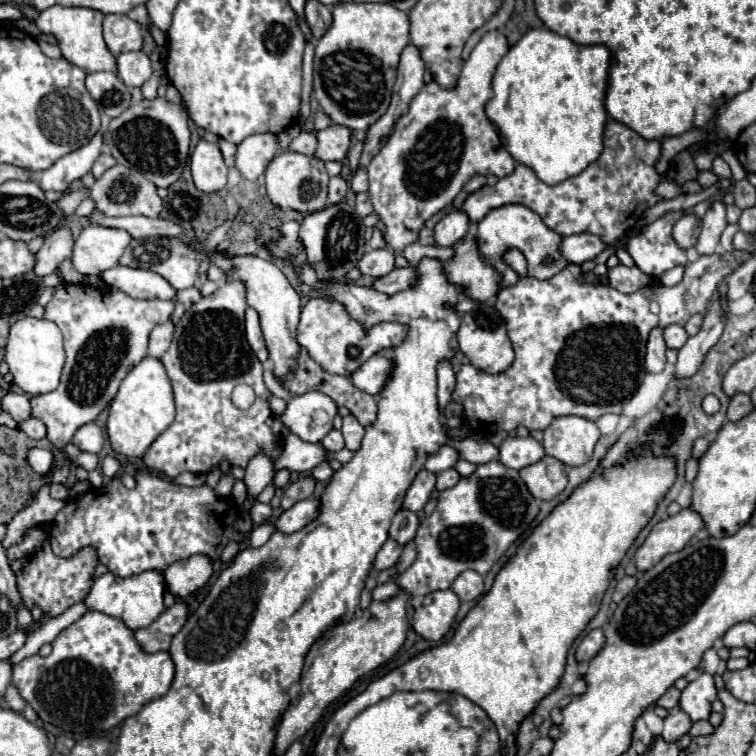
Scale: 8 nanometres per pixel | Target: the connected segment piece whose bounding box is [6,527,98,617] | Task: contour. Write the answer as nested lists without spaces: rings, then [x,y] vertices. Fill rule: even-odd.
[[[42,527],[28,529],[24,541],[18,543],[16,547],[10,547],[6,553],[8,553],[10,567],[18,577],[18,591],[22,595],[24,605],[28,609],[40,605],[48,617],[58,617],[68,607],[72,607],[74,603],[82,601],[88,595],[92,587],[92,573],[94,567],[98,565],[96,551],[92,547],[80,549],[70,559],[54,555],[48,543],[48,533]]]

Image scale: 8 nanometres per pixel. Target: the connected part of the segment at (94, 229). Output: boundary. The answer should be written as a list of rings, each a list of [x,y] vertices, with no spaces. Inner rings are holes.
[[[90,225],[74,241],[72,265],[82,275],[100,275],[118,263],[130,241],[132,237],[124,229]]]

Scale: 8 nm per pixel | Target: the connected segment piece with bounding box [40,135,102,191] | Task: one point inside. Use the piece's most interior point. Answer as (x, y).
(75, 165)

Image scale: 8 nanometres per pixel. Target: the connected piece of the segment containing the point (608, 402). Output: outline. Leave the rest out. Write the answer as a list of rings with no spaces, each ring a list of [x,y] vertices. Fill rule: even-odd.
[[[510,249],[504,259],[516,269],[520,281],[512,287],[502,289],[496,297],[494,307],[506,321],[508,337],[514,343],[516,351],[516,361],[514,365],[510,365],[510,369],[498,375],[484,373],[472,365],[460,365],[456,373],[456,389],[452,393],[452,401],[464,407],[462,415],[468,429],[476,433],[482,433],[482,429],[486,427],[512,431],[520,425],[528,431],[544,431],[554,421],[554,417],[562,415],[578,415],[588,421],[596,421],[606,413],[620,415],[624,403],[634,395],[646,375],[644,353],[648,333],[654,327],[668,327],[672,323],[686,325],[692,315],[706,311],[716,285],[736,269],[732,255],[724,255],[722,259],[720,255],[702,255],[694,263],[686,265],[684,279],[678,285],[666,287],[654,283],[626,295],[610,285],[586,283],[580,265],[574,263],[564,267],[564,271],[556,273],[552,279],[538,281],[528,275],[527,263],[520,251]]]

